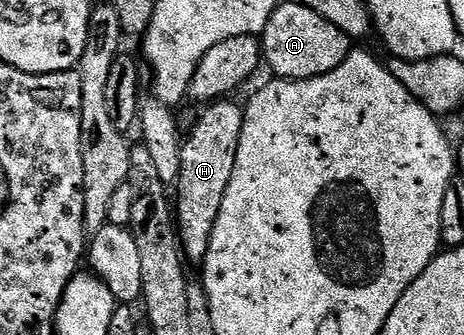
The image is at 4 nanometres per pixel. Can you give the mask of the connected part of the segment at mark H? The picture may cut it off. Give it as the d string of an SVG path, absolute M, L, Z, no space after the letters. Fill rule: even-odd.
M235 100L212 102L200 116L191 135L186 135L179 155L179 206L177 205L177 225L179 242L183 245L183 253L188 263L202 263L209 252L209 244L213 236L213 228L217 224L217 216L221 212L221 200L225 200L225 188L229 188L229 180L233 180L233 168L237 164L237 144L241 144L241 128L243 127L244 107Z

